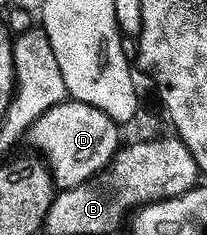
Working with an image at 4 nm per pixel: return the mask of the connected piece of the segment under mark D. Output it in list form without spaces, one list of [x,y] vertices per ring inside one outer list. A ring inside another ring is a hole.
[[[68,101],[49,109],[45,117],[38,119],[33,126],[27,128],[25,139],[36,147],[48,167],[51,177],[59,191],[77,189],[77,185],[85,185],[93,177],[106,171],[121,150],[119,143],[120,124],[114,123],[101,109],[93,109],[93,105]]]

